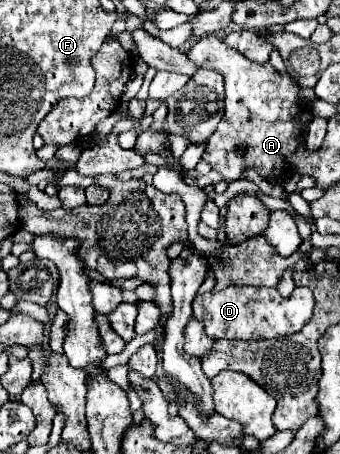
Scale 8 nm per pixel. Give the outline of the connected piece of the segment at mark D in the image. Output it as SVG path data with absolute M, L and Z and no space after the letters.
M226 287L224 291L210 291L206 295L198 295L192 307L194 317L204 323L206 335L210 335L212 339L276 339L282 335L298 333L310 321L314 309L314 295L306 287L296 287L292 297L288 299L282 299L275 287Z

